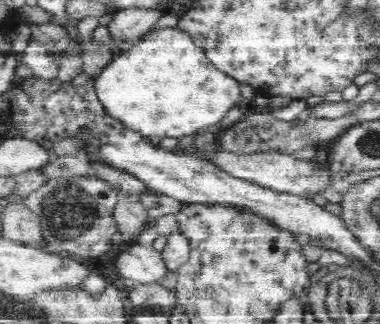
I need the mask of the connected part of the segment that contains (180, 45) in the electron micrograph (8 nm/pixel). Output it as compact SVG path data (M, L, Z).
M164 28L164 30L152 30L144 38L136 40L136 44L129 49L122 51L117 57L114 56L112 62L103 68L103 71L99 74L95 80L95 91L97 92L97 97L99 101L103 104L105 111L118 119L122 124L125 124L131 131L137 132L142 135L145 139L150 136L160 136L164 138L182 138L182 136L192 136L196 135L205 129L207 130L209 126L218 125L218 123L224 120L224 116L232 110L232 108L238 108L241 102L252 104L253 98L244 98L242 96L242 86L240 82L236 80L229 73L220 72L221 69L216 68L202 52L202 48L194 46L194 39L192 39L186 32L179 30L178 28Z

